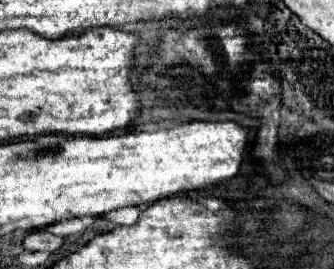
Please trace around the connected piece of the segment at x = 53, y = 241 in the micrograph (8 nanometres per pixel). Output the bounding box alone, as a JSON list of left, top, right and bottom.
[23,230,63,252]

